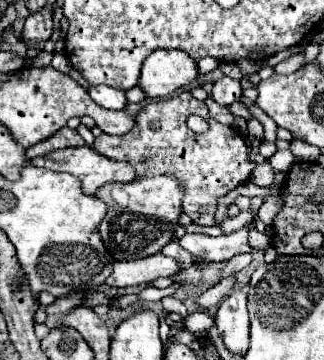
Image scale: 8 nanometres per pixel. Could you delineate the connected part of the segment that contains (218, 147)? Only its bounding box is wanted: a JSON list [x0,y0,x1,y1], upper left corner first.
[94,91,256,225]

